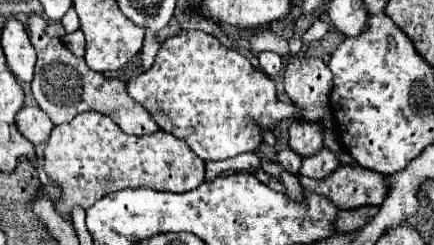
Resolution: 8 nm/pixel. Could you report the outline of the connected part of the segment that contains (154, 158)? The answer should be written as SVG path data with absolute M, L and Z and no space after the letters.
M80 113L70 123L56 125L44 149L44 171L60 189L56 211L72 217L76 205L84 211L108 193L126 187L150 187L158 191L184 193L204 183L204 161L180 139L166 131L152 135L126 135L108 115Z

